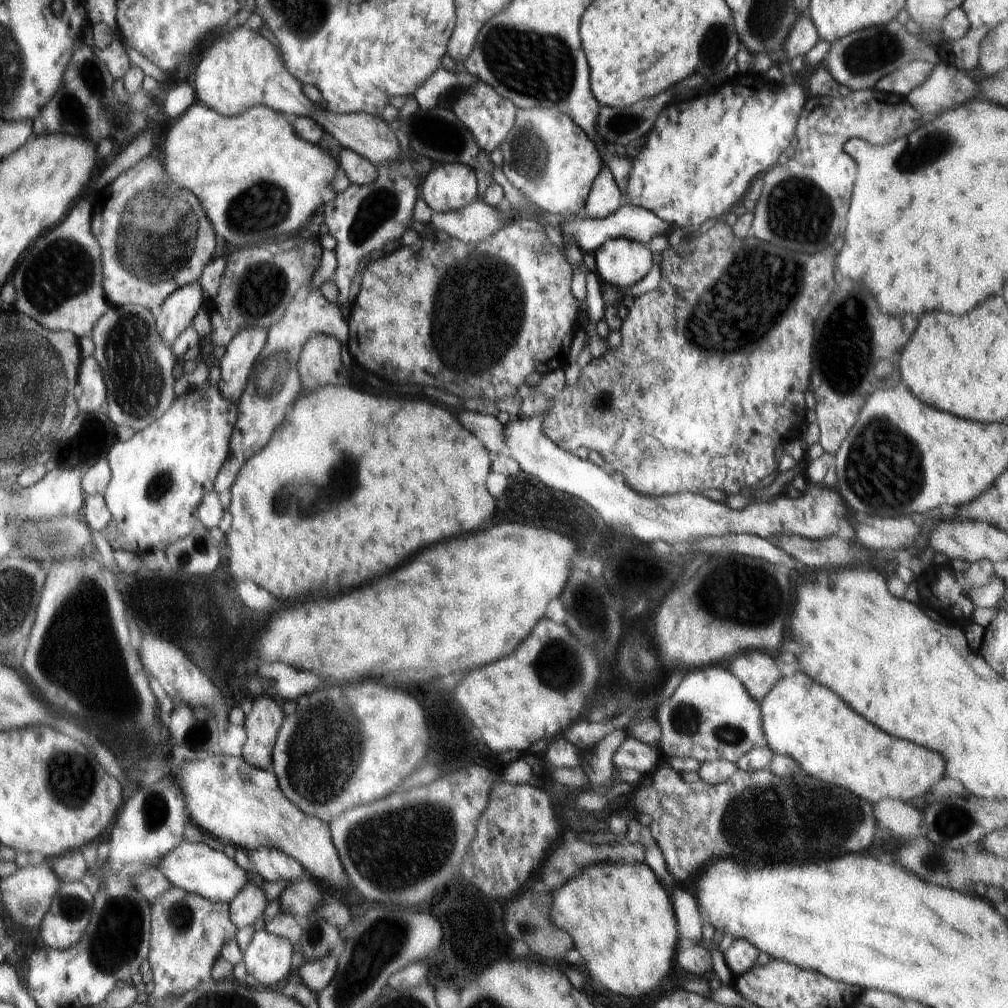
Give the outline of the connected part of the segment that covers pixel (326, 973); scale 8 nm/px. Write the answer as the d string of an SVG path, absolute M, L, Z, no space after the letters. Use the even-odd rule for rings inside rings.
M330 954L318 960L305 960L296 973L312 992L318 993L334 978L337 962L337 957Z

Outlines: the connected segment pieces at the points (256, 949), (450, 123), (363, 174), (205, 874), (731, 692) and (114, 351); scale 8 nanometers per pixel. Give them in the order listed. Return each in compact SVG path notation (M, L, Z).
M255 931L243 952L247 973L264 986L280 988L294 970L294 948L286 938Z
M432 108L432 110L418 110L416 114L412 114L410 118L406 120L396 120L394 127L399 128L408 134L408 146L412 148L418 156L426 156L430 158L436 165L441 165L444 163L454 163L458 162L460 164L465 164L469 166L476 173L478 182L478 201L482 201L482 196L484 196L484 190L488 188L489 184L492 184L493 178L492 174L494 172L495 166L490 160L490 154L482 150L474 142L474 136L472 132L460 122L460 119L451 109Z
M336 148L337 160L339 166L344 170L346 176L348 176L351 184L356 186L364 186L366 184L372 184L378 176L378 167L373 162L370 162L364 156L360 156L357 152L348 148Z
M182 842L162 858L158 867L171 885L198 894L210 902L229 903L251 882L249 871L240 868L234 859L203 842Z
M719 665L689 669L672 696L655 708L653 715L661 728L659 748L669 757L693 758L700 764L710 760L727 760L734 764L765 739L759 701L748 694L737 676Z
M129 304L130 308L122 306L110 306L109 310L101 316L101 320L94 327L92 342L94 342L94 354L92 357L102 370L104 384L106 384L106 398L108 398L108 418L112 424L128 426L135 432L144 430L148 424L158 420L164 414L174 399L174 365L178 360L171 348L164 346L160 336L157 336L155 318L152 312L143 306Z

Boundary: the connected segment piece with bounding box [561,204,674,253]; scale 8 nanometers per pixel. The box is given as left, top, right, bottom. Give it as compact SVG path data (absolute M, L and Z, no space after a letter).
M623 204L614 214L606 216L606 220L598 218L570 218L566 219L566 222L561 225L562 232L564 232L565 239L576 240L576 245L584 253L593 253L599 246L604 244L606 239L615 238L628 238L628 240L635 240L644 244L644 246L649 246L649 242L652 238L661 236L669 238L674 230L674 226L670 226L666 220L658 218L653 212L650 212L647 208L630 206Z

